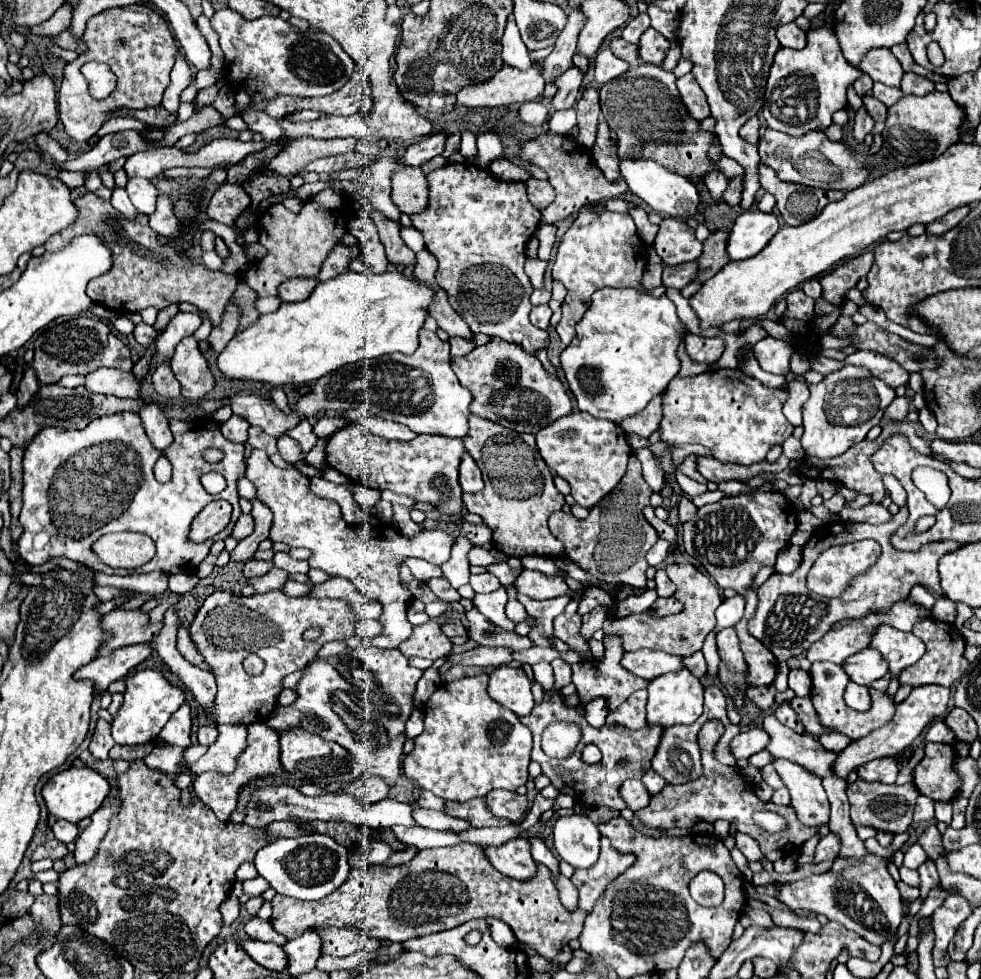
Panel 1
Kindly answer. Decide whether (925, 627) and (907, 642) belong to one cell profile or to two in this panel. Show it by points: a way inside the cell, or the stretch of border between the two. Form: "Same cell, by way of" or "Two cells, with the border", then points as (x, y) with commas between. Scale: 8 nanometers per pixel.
Two cells, with the border (899, 677), (904, 668), (918, 662), (926, 651), (924, 642), (917, 636), (914, 636), (912, 631)

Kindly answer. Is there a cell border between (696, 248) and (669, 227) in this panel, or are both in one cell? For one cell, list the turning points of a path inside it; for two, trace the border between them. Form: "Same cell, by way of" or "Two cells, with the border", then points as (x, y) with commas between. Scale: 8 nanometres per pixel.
Same cell, by way of (680, 239)

